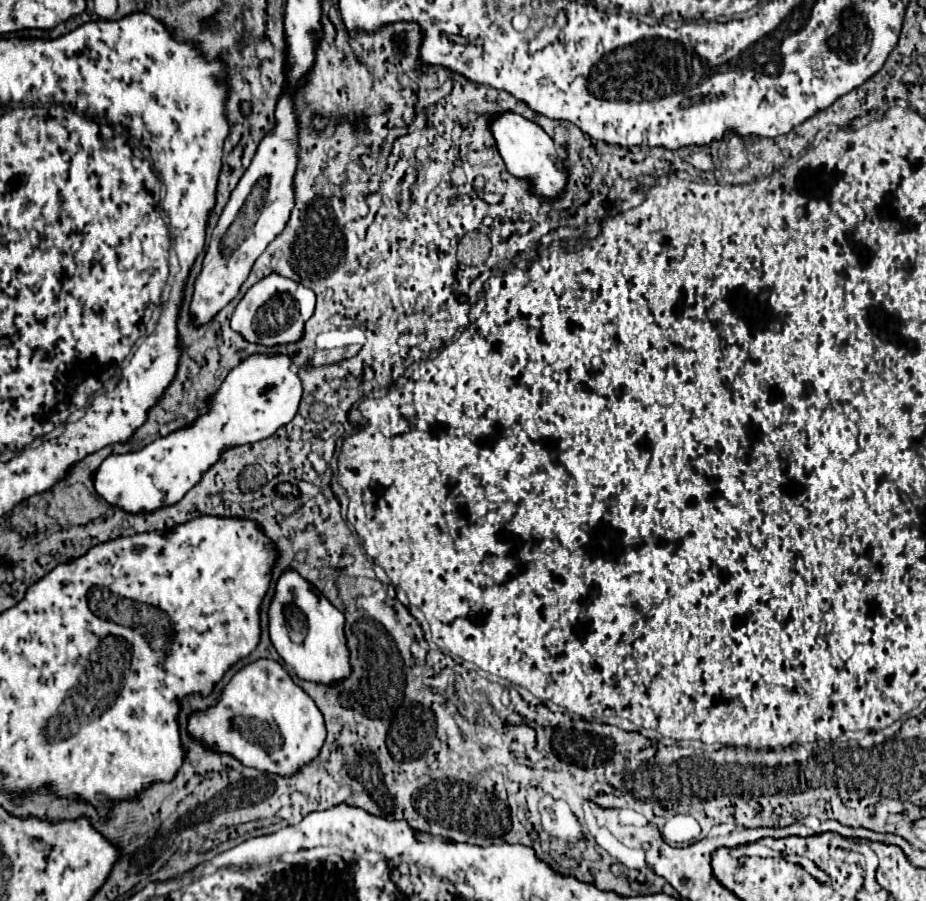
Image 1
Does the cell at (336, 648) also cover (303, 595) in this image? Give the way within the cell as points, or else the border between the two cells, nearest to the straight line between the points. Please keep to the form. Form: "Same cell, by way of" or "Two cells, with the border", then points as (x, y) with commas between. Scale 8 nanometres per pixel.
Same cell, by way of (322, 623)

